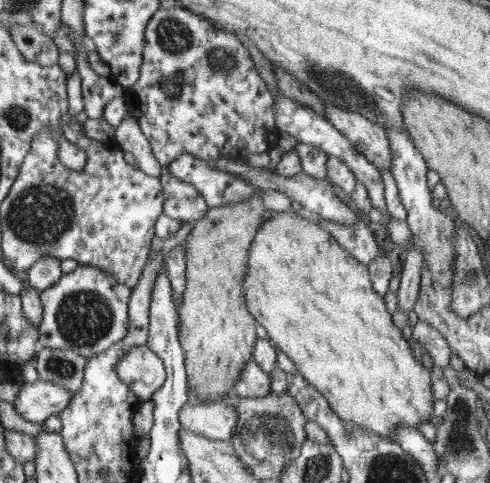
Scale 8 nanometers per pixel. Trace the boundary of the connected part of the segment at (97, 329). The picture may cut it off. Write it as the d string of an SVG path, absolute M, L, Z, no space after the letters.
M78 264L71 273L63 273L54 286L40 291L42 321L38 347L76 351L85 359L106 353L127 336L132 292L134 287L120 283L112 273Z

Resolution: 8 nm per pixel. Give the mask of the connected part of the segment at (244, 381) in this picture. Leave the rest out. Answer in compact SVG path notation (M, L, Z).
M253 360L244 366L243 374L240 374L239 382L236 382L232 390L234 395L244 398L271 398L271 375L260 369Z

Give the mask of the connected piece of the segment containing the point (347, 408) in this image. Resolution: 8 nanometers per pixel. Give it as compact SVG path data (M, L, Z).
M286 210L286 211L279 211L277 216L273 216L271 220L267 220L264 222L264 225L260 227L260 232L256 233L256 240L252 241L251 244L251 250L250 250L250 260L249 260L249 268L248 268L248 274L247 278L245 278L245 291L247 292L247 304L249 307L249 310L252 312L252 315L255 315L256 320L260 322L261 328L263 331L263 335L265 335L271 342L278 346L292 362L294 362L298 372L308 381L308 384L314 386L318 392L322 393L322 396L326 398L328 403L330 403L330 407L336 411L336 414L338 417L343 421L343 423L352 422L354 423L355 429L360 430L370 430L374 434L379 434L381 438L389 438L389 440L395 439L395 428L397 426L409 426L410 428L416 428L419 430L419 423L420 421L424 421L424 419L431 419L431 414L433 412L434 415L434 397L432 394L432 379L434 378L431 375L431 370L429 369L428 364L422 364L419 360L416 359L414 350L412 350L411 343L409 340L407 340L403 336L402 329L395 326L392 320L392 314L388 312L388 309L386 307L386 303L384 302L384 298L374 290L374 286L372 286L372 281L368 272L367 266L360 262L359 260L356 260L326 229L322 229L322 227L315 222L313 217L309 217L309 215L302 216L299 214L299 212L295 212L293 210Z

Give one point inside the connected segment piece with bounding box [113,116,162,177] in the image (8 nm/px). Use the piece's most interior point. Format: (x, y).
(128, 135)

